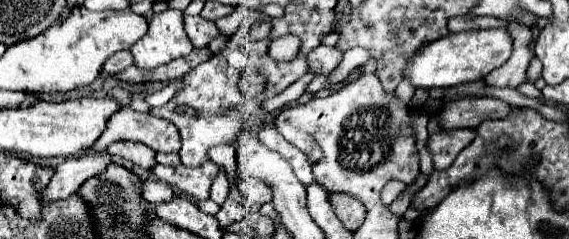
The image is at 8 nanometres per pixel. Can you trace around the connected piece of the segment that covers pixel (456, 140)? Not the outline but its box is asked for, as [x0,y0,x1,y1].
[426,129,476,171]

